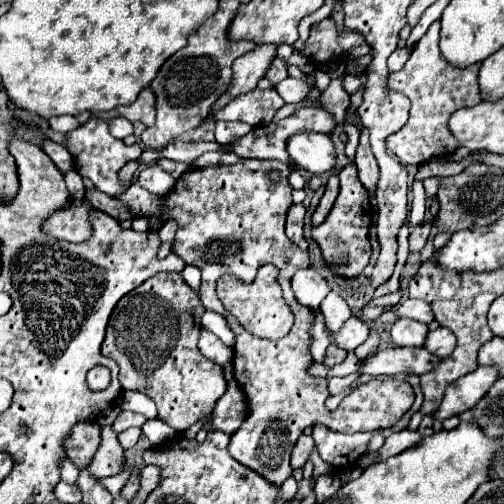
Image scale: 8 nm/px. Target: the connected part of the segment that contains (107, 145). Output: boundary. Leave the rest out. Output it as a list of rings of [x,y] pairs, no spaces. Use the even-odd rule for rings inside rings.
[[[90,118],[90,122],[68,132],[68,150],[74,158],[78,174],[90,178],[94,182],[94,186],[108,196],[120,196],[122,192],[126,192],[126,186],[118,178],[118,172],[124,164],[128,164],[130,160],[136,160],[142,154],[142,148],[138,144],[126,146],[122,140],[116,140],[108,132],[108,124],[100,118]]]

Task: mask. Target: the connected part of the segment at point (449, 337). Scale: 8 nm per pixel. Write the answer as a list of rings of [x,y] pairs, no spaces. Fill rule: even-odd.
[[[448,328],[432,330],[428,332],[428,338],[424,340],[424,348],[430,354],[436,354],[438,358],[446,358],[448,354],[452,354],[454,346],[456,346],[456,336]]]

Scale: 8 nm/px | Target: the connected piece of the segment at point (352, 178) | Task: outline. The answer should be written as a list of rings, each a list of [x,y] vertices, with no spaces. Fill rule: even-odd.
[[[348,164],[340,174],[340,194],[328,214],[328,218],[312,228],[312,240],[320,246],[324,262],[332,272],[340,278],[356,278],[362,274],[362,270],[368,266],[372,248],[368,240],[368,228],[372,224],[372,202],[366,192],[366,188],[358,180],[358,170],[354,164]]]

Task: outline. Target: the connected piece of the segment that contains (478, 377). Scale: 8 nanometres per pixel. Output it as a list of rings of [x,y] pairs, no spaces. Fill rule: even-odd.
[[[482,366],[462,378],[458,378],[448,390],[444,392],[444,398],[440,406],[434,412],[436,420],[446,420],[456,414],[462,414],[464,410],[470,410],[498,380],[496,366]]]

